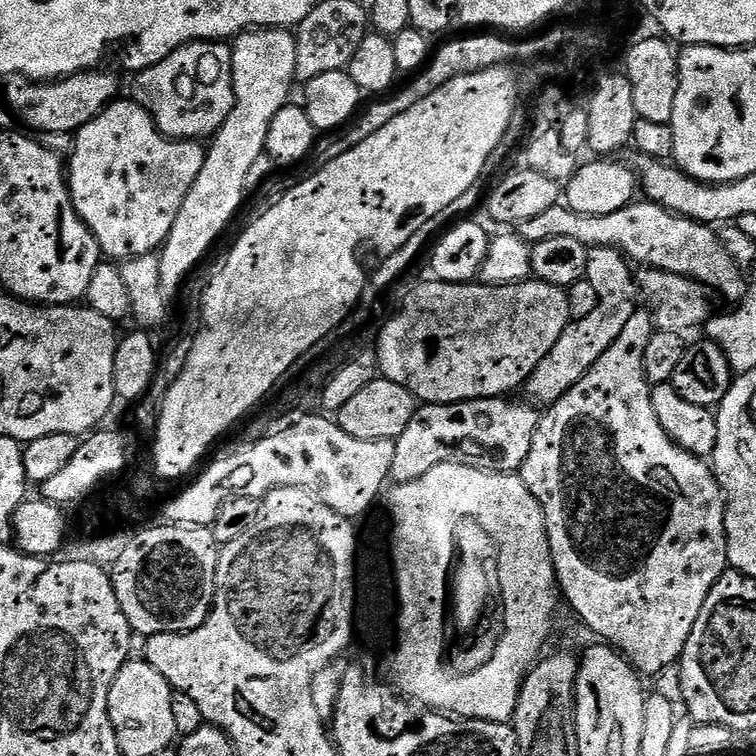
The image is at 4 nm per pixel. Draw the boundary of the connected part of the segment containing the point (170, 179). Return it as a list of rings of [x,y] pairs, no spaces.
[[[132,98],[113,100],[89,124],[84,124],[75,135],[76,145],[66,164],[68,188],[72,191],[72,205],[76,207],[76,212],[84,221],[84,225],[92,231],[94,238],[100,243],[101,253],[112,262],[127,262],[137,256],[153,255],[167,240],[170,230],[174,226],[174,218],[178,218],[178,210],[182,210],[182,202],[186,202],[186,194],[190,190],[190,186],[194,186],[194,178],[198,178],[198,174],[202,170],[205,145],[195,140],[174,140],[171,136],[164,136],[160,132],[160,127],[152,121],[152,115]]]

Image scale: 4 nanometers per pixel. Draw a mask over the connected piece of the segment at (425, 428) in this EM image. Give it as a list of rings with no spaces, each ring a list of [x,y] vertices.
[[[491,396],[481,400],[463,400],[457,404],[424,404],[417,407],[406,430],[402,430],[402,434],[395,439],[391,479],[396,484],[409,484],[439,464],[465,464],[501,474],[519,473],[526,456],[530,454],[530,442],[534,442],[541,413],[531,403],[523,404],[520,400],[512,399],[516,398]]]

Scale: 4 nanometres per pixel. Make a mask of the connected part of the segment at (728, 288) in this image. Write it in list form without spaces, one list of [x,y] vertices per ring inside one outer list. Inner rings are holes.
[[[633,202],[614,214],[591,216],[570,210],[567,203],[550,206],[542,214],[518,224],[518,235],[529,245],[546,242],[546,238],[574,238],[589,250],[593,248],[617,248],[637,265],[645,264],[645,269],[659,270],[685,276],[705,284],[709,290],[717,290],[731,302],[744,299],[746,283],[742,268],[727,252],[723,240],[709,225],[666,210],[660,204]],[[520,228],[520,229],[519,229]],[[637,260],[637,261],[636,261]]]

